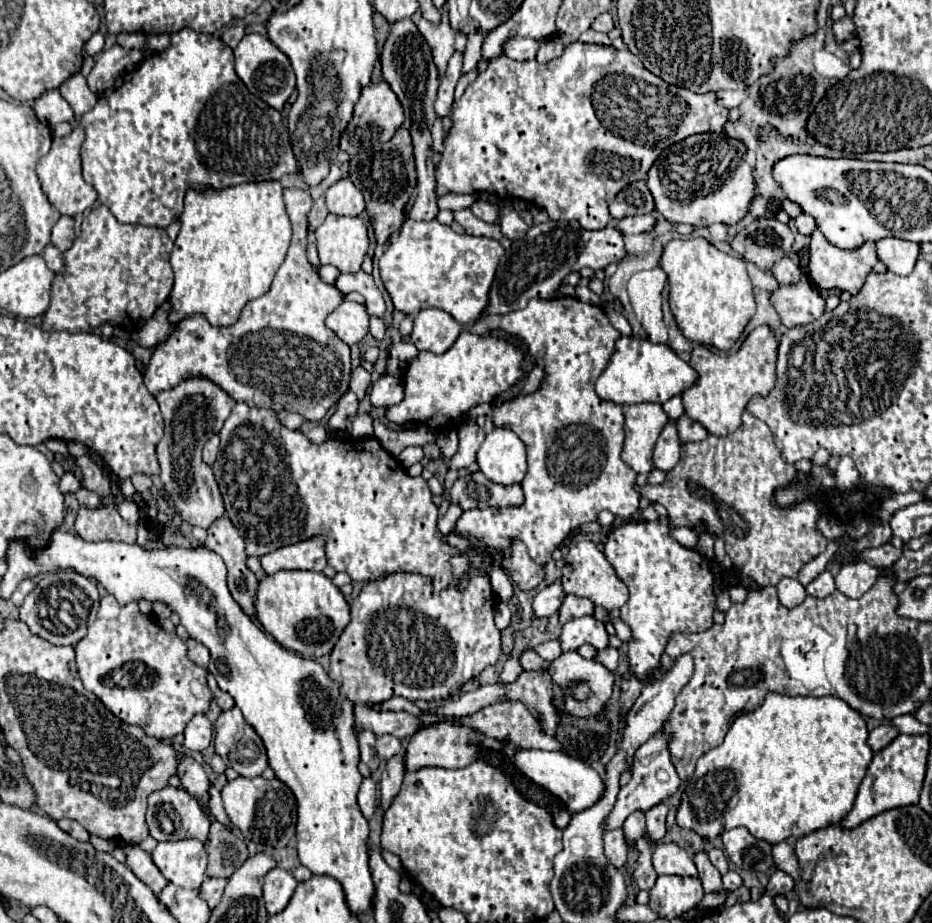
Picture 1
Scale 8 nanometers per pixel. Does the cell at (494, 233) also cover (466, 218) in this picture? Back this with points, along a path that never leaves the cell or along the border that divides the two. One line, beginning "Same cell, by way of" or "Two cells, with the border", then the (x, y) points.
Same cell, by way of (480, 228)

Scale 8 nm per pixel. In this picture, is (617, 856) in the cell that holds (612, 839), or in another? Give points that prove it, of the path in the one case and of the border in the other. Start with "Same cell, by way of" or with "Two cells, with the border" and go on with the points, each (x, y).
Same cell, by way of (614, 846)

